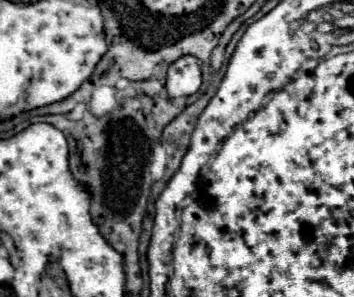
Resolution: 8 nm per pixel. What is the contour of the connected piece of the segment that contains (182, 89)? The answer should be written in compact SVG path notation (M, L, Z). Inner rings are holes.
M184 55L168 67L166 93L170 99L194 95L200 89L200 83L200 65L196 57Z

